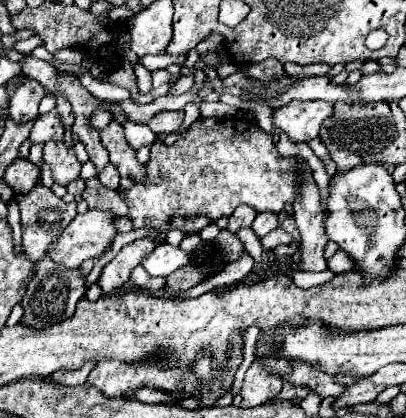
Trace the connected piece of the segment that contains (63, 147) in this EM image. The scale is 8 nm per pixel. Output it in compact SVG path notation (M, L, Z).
M63 140L47 142L43 148L43 160L51 166L53 180L61 186L67 186L79 178L81 162L75 156L73 144L65 144Z

